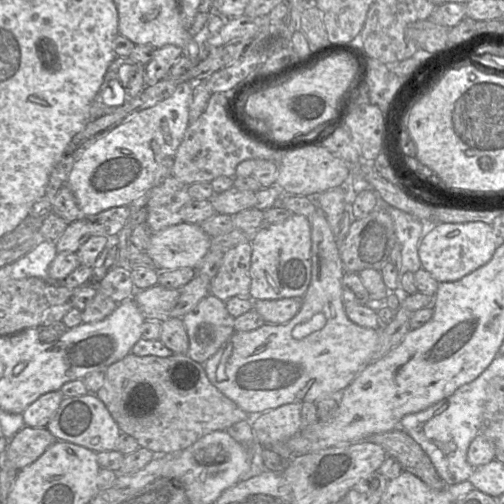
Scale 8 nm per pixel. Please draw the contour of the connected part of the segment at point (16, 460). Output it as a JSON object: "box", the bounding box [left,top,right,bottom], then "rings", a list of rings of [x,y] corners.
{"box":[5,425,56,470],"rings":[[[25,425],[9,440],[5,457],[17,470],[21,470],[37,460],[56,441],[46,427],[33,428]]]}

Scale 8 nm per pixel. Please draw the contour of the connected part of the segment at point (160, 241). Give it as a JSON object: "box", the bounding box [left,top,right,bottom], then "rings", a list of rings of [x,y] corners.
{"box":[146,222,211,272],"rings":[[[181,222],[154,233],[146,252],[157,264],[159,272],[180,268],[197,269],[210,250],[210,242],[211,237],[201,229],[200,225]]]}

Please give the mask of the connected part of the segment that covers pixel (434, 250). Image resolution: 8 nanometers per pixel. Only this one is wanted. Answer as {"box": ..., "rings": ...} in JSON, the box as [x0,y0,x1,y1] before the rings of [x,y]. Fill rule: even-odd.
{"box":[418,221,496,283],"rings":[[[481,221],[429,225],[418,247],[422,268],[439,283],[460,280],[488,263],[495,251],[496,242],[492,226]]]}

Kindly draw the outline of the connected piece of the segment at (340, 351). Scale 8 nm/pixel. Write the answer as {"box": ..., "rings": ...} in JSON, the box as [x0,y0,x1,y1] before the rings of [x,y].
{"box":[205,208,380,417],"rings":[[[317,208],[307,217],[311,226],[311,281],[302,296],[299,312],[285,324],[267,324],[252,331],[235,331],[205,363],[209,381],[251,417],[284,404],[314,402],[325,396],[340,395],[369,363],[378,344],[380,329],[352,322],[344,310],[341,281],[344,266],[334,234],[324,213]]]}

